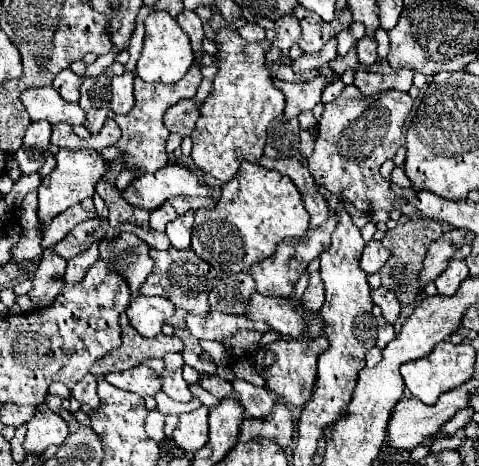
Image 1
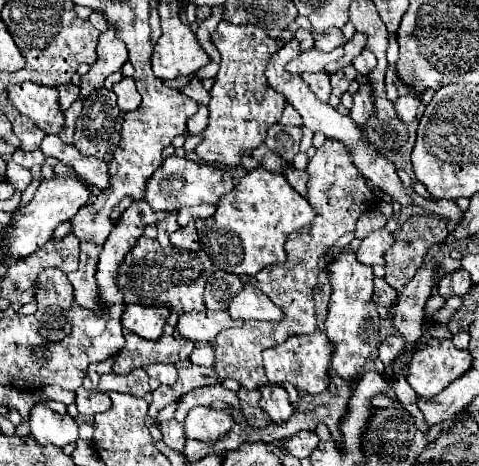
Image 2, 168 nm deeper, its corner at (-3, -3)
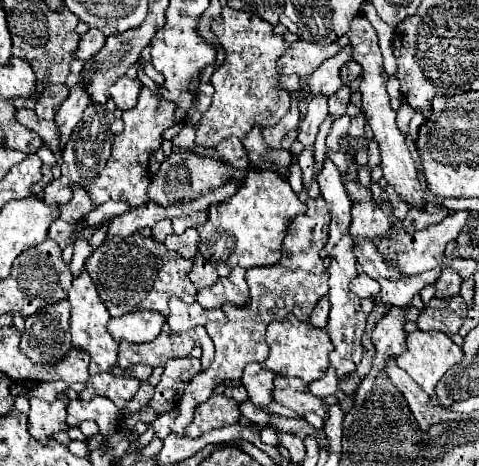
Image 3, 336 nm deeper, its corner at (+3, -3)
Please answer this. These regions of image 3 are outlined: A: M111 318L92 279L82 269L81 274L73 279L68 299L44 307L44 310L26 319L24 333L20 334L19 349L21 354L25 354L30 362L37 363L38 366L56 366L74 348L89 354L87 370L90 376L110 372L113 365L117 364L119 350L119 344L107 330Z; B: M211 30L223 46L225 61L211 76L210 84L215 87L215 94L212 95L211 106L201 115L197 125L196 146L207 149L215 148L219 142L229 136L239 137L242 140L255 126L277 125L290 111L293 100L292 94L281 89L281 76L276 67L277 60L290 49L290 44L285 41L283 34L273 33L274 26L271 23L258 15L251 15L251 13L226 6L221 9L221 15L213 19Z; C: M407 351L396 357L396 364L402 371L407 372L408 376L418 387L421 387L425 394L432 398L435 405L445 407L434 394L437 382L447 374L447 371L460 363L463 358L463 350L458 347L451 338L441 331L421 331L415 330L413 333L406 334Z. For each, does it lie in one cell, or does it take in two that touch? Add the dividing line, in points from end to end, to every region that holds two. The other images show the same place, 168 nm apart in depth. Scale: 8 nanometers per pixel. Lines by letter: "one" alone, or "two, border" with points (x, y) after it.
A: two, border (68, 299), (70, 343), (72, 347)
B: one
C: one

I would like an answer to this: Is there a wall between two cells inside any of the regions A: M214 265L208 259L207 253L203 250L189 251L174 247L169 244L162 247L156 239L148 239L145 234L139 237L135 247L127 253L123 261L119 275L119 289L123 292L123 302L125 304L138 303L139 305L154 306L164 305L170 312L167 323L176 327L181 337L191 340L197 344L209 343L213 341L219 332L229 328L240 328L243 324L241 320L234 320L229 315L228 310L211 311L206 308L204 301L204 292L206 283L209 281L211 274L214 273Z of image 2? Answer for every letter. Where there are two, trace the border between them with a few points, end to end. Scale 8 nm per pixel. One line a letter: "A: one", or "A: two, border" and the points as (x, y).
A: two, border (206, 308), (184, 312), (177, 319), (176, 326)

